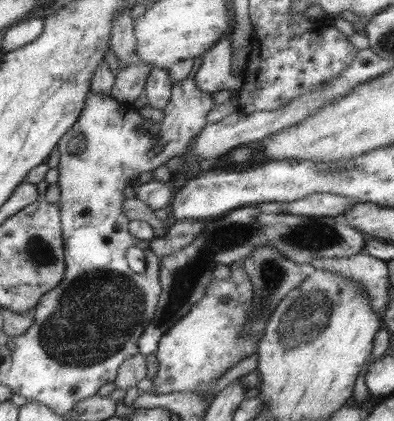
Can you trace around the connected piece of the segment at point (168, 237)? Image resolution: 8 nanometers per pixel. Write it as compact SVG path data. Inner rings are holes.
M192 218L175 220L174 224L167 228L165 235L161 238L152 238L149 248L156 257L171 254L174 250L186 247L204 226L205 221Z

